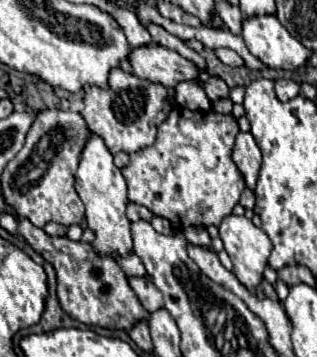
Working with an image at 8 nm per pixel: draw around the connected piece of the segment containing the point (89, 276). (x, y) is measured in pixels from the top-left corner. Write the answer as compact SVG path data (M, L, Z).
M18 217L18 233L56 269L58 277L58 299L62 309L80 323L100 325L108 329L130 329L130 323L148 319L148 311L138 303L134 291L128 285L124 271L118 263L94 251L90 243L72 241L68 237L52 237L44 229L32 225L28 219Z

